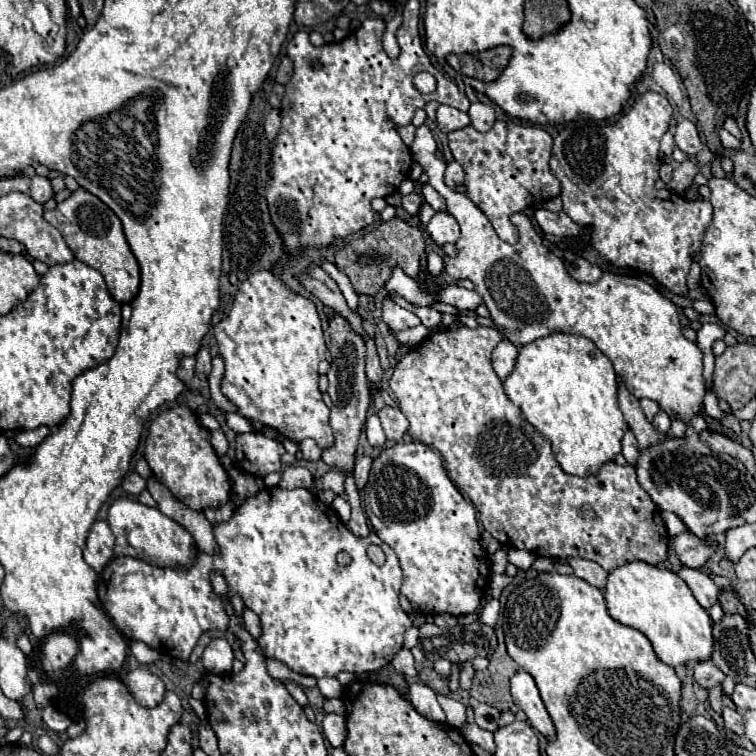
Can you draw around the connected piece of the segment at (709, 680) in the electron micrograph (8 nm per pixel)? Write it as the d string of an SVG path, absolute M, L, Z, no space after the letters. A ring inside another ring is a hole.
M709 659L709 661L699 661L699 663L695 663L693 675L695 675L695 681L697 681L703 689L711 689L711 687L719 685L719 683L725 679L723 671L719 671L719 669L713 665L711 659Z

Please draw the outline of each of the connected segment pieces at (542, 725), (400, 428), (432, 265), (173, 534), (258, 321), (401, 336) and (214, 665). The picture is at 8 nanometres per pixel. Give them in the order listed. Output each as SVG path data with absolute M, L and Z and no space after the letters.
M517 669L517 673L511 677L511 695L515 699L515 703L521 707L521 711L527 715L527 721L545 737L555 737L555 727L553 721L539 697L539 689L533 681L533 677L523 671Z
M383 407L377 415L381 419L381 425L385 429L387 439L401 441L405 437L407 427L409 427L409 421L407 421L407 417L397 407Z
M429 253L427 255L427 271L431 275L441 275L445 271L445 263L437 253Z
M119 497L107 511L107 523L115 535L115 555L129 555L159 567L187 567L191 561L195 561L193 537L157 507L147 507L131 497Z
M271 271L253 273L241 283L229 315L215 325L215 339L219 343L219 353L225 361L225 375L221 381L223 395L239 407L239 415L261 421L263 425L275 429L279 435L301 443L311 437L321 449L333 445L333 429L329 425L329 407L321 399L319 391L319 361L325 359L327 346L317 307L303 295L289 291Z
M417 325L417 327L409 327L409 329L405 329L405 331L393 333L393 335L395 335L395 339L397 339L399 343L417 345L417 343L421 343L421 341L427 337L427 333L429 333L429 329L427 329L425 325Z
M213 639L201 657L203 665L211 673L229 673L232 670L234 653L227 639Z

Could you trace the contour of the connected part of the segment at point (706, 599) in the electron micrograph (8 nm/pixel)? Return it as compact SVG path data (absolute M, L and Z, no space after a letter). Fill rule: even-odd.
M683 567L679 571L679 577L687 583L687 587L691 589L693 597L699 601L699 605L703 609L711 609L715 603L717 603L717 597L719 597L719 587L713 583L711 577L707 577L705 573L697 571L697 569L689 569L689 567Z

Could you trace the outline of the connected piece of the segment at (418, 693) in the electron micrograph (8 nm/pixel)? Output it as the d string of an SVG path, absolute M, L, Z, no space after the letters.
M413 683L413 685L409 687L409 697L411 697L411 705L413 705L421 715L425 715L425 717L431 719L431 721L445 723L445 713L443 713L443 709L439 707L433 689L429 689L429 687L423 685L423 683Z

